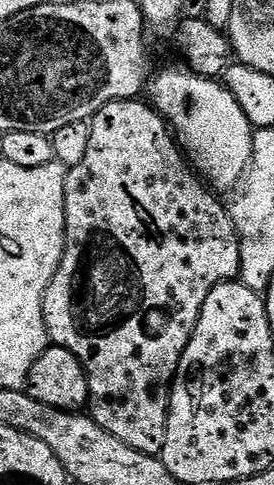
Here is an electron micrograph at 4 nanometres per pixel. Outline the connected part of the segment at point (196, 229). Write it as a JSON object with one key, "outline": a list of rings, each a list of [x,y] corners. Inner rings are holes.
{"outline":[[[142,99],[113,101],[105,105],[95,117],[91,117],[89,122],[92,139],[88,139],[88,151],[84,154],[84,160],[76,163],[76,167],[69,169],[66,175],[64,187],[66,246],[60,267],[44,295],[44,323],[51,342],[72,351],[72,355],[80,359],[88,375],[90,392],[88,413],[94,418],[94,422],[104,427],[108,435],[116,435],[120,443],[128,443],[128,447],[149,457],[158,457],[164,451],[164,435],[168,431],[170,389],[174,386],[174,376],[178,374],[180,359],[188,347],[192,331],[196,331],[196,323],[200,319],[204,299],[208,299],[208,291],[212,291],[212,287],[220,283],[233,281],[238,277],[240,237],[230,217],[229,208],[225,204],[222,206],[213,197],[215,194],[207,188],[203,178],[186,160],[186,154],[182,152],[170,126],[166,124],[166,119],[155,111],[153,105]]]}

